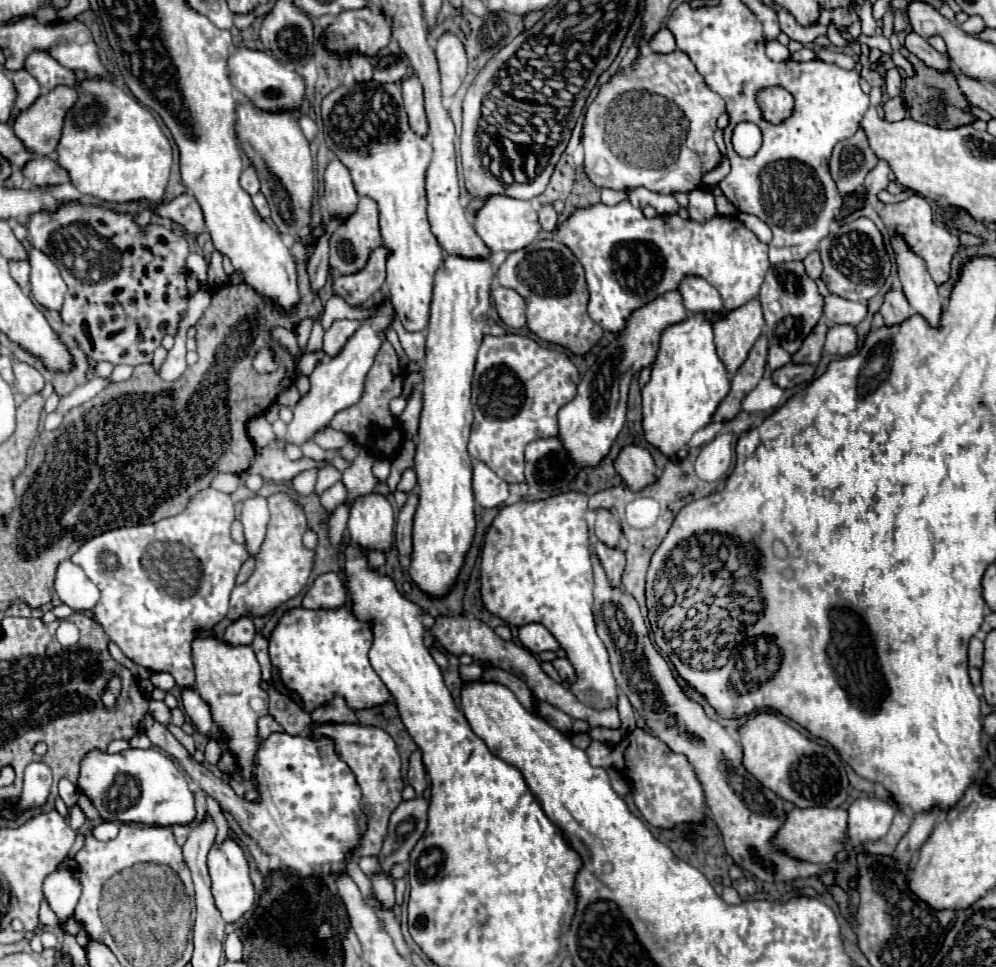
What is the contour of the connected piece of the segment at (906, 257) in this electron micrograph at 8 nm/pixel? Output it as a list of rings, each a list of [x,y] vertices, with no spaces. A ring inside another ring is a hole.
[[[892,231],[890,245],[896,257],[898,277],[906,299],[910,301],[914,313],[920,313],[930,325],[936,327],[942,313],[942,299],[938,295],[938,285],[932,281],[926,269],[926,263],[922,257],[914,255],[910,247],[906,247],[906,239],[902,239],[898,231]]]

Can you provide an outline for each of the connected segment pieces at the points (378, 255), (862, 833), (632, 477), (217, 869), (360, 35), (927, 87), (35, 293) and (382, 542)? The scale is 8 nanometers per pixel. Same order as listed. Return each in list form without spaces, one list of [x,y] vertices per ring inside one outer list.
[[[378,247],[372,251],[368,265],[356,275],[334,277],[334,293],[342,295],[348,305],[362,305],[366,299],[374,297],[376,291],[384,289],[386,283],[386,259],[390,249]]]
[[[876,797],[856,799],[848,807],[848,843],[846,849],[836,855],[836,859],[844,861],[854,845],[884,837],[892,825],[894,815],[896,815],[896,805],[890,805],[882,799]]]
[[[640,445],[622,447],[618,457],[614,459],[614,467],[616,467],[616,473],[624,479],[624,483],[632,491],[640,491],[642,487],[656,481],[654,477],[656,465],[652,461],[652,455],[648,453],[648,449]]]
[[[224,839],[222,843],[216,843],[208,853],[208,871],[212,877],[212,895],[214,903],[220,909],[226,923],[232,923],[240,919],[254,903],[254,885],[250,879],[250,865],[242,851],[242,847],[234,839]]]
[[[362,7],[362,9],[340,13],[336,17],[336,21],[326,27],[324,37],[326,37],[326,47],[332,49],[332,51],[344,53],[344,51],[358,49],[360,53],[372,57],[382,47],[386,47],[390,43],[390,39],[392,39],[392,23],[390,23],[390,19],[388,19],[388,15],[384,11],[378,11],[376,7]]]
[[[904,47],[900,49],[900,53],[912,63],[914,67],[914,75],[904,79],[902,85],[902,97],[906,103],[908,113],[912,115],[912,119],[934,125],[934,127],[944,127],[944,129],[954,129],[960,125],[970,123],[974,117],[968,111],[966,105],[966,97],[962,95],[962,91],[958,89],[958,83],[954,79],[954,75],[940,75],[934,69],[928,69],[920,59],[916,59],[912,53],[908,53]]]
[[[30,249],[28,253],[28,261],[30,261],[30,293],[34,297],[36,303],[40,303],[46,309],[58,309],[62,307],[64,301],[64,293],[66,293],[66,283],[58,271],[58,267],[54,267],[54,263],[50,261],[50,257],[38,249]]]
[[[370,493],[356,499],[350,507],[348,531],[360,549],[388,553],[394,543],[394,511],[386,497]]]

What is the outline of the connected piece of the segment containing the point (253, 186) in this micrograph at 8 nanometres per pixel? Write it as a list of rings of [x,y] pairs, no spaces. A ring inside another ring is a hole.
[[[248,167],[248,169],[242,173],[240,181],[242,181],[242,183],[240,183],[242,189],[244,189],[248,195],[256,195],[256,193],[260,191],[260,181],[258,181],[258,177],[256,177],[254,167]]]

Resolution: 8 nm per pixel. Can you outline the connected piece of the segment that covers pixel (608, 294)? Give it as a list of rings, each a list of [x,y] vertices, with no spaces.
[[[622,201],[614,207],[598,203],[590,209],[576,209],[568,221],[558,229],[556,237],[576,255],[586,271],[586,285],[588,285],[588,315],[606,331],[618,333],[626,317],[642,307],[644,303],[656,299],[666,291],[674,291],[678,283],[686,275],[698,275],[706,279],[712,287],[718,289],[724,309],[736,309],[742,303],[754,299],[760,291],[764,275],[770,267],[768,261],[768,245],[762,243],[742,221],[736,217],[714,215],[712,219],[698,223],[692,219],[682,219],[678,213],[672,215],[658,215],[654,219],[644,217],[640,207],[634,207],[630,201]]]

